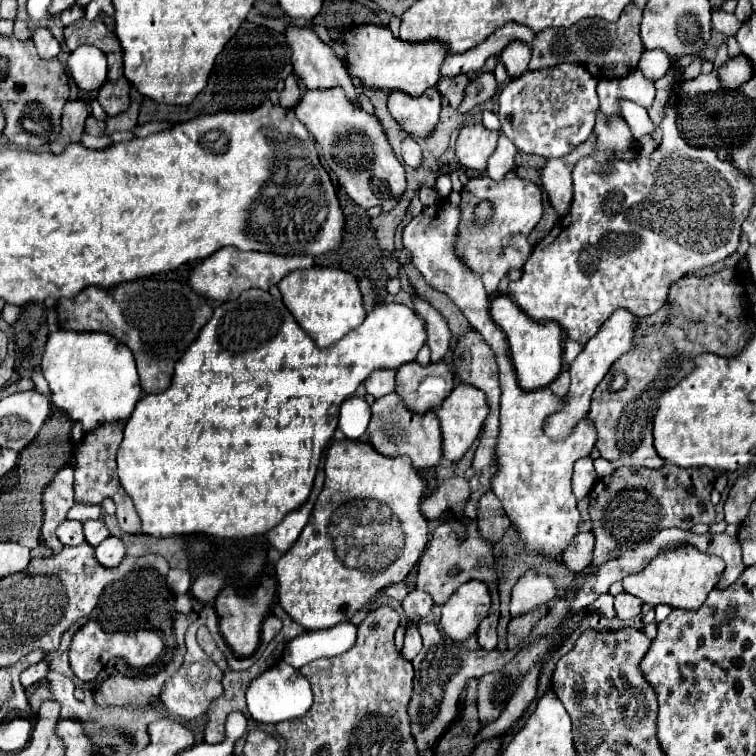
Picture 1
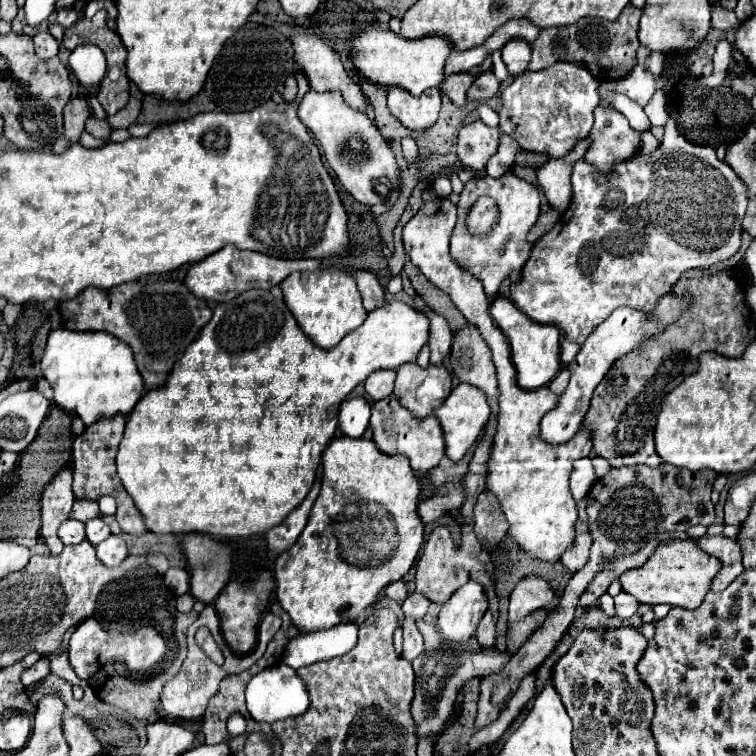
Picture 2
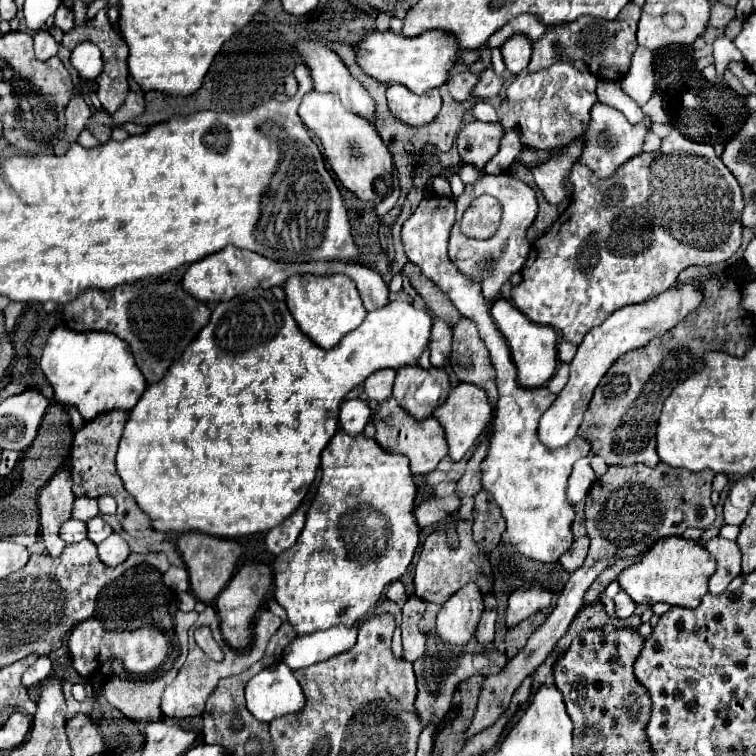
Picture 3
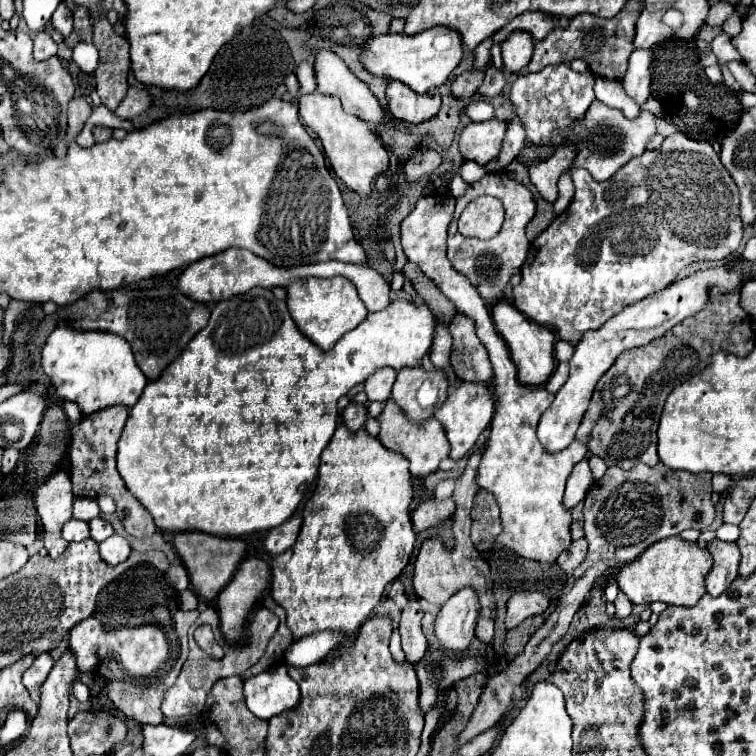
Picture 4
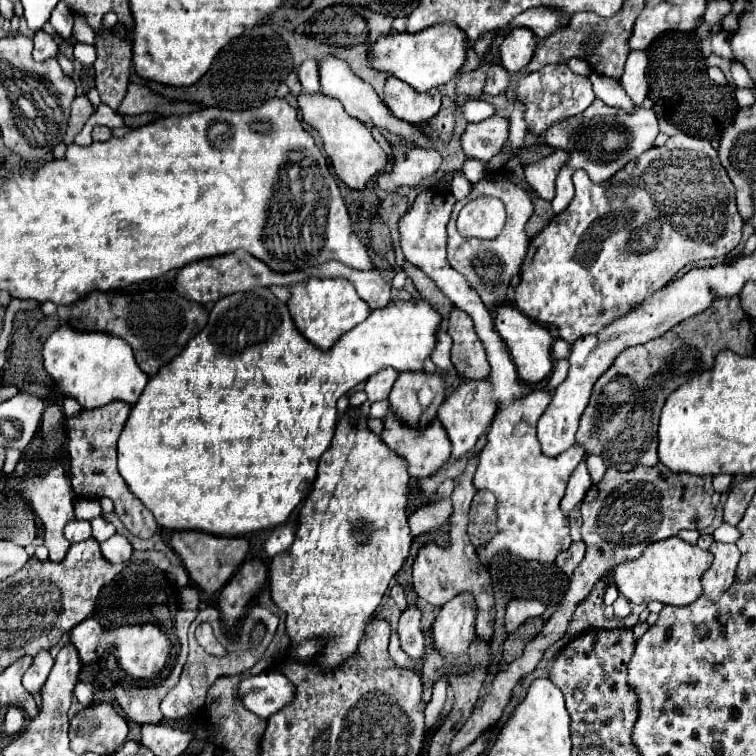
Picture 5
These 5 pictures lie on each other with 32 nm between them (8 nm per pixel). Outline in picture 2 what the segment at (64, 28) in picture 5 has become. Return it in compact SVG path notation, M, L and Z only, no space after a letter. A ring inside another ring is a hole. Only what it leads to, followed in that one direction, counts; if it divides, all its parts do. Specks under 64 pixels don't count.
M60 8L56 12L56 24L60 24L64 30L70 28L76 22L76 18L78 18L78 14L74 8Z

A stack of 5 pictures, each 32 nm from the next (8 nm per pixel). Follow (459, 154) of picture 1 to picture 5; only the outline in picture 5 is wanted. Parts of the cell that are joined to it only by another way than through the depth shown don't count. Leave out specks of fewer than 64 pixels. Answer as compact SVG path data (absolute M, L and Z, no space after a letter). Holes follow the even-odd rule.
M498 114L490 116L484 122L468 124L468 128L464 130L464 134L460 138L462 150L470 158L488 162L506 144L508 130L510 130L510 120L504 116L498 116Z

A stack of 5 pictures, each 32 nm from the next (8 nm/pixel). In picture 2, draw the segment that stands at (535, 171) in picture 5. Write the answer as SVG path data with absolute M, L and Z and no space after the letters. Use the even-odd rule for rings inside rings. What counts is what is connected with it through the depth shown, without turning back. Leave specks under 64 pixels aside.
M672 118L666 122L666 134L656 152L636 154L618 164L608 176L600 176L590 164L580 160L588 146L588 140L580 140L568 156L550 158L544 166L536 168L538 186L544 190L548 202L558 210L568 210L554 228L532 246L530 258L522 268L522 280L510 286L514 304L528 318L538 324L554 324L564 332L566 340L576 344L582 344L616 308L630 306L648 310L656 304L658 296L672 290L682 272L690 268L708 268L732 258L740 248L740 236L734 236L734 226L740 228L746 212L746 186L734 170L716 158L714 148L692 144L682 138Z

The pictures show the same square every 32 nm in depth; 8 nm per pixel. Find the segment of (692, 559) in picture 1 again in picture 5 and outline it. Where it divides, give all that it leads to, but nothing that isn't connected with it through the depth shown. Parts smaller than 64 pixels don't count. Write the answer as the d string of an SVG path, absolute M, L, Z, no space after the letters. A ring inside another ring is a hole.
M674 536L656 544L648 544L648 548L644 548L644 554L636 560L620 562L612 570L612 576L618 592L632 604L648 604L652 600L658 600L670 606L686 606L702 596L700 576L710 568L710 564L712 552L706 552L696 544L688 544Z

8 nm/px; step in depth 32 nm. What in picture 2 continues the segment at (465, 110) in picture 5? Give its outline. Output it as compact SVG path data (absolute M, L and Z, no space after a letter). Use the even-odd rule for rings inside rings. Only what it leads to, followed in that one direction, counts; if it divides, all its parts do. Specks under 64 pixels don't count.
M480 104L480 106L476 108L476 112L478 112L478 116L480 116L480 120L482 120L484 124L488 124L488 126L498 126L498 114L496 114L488 104Z

